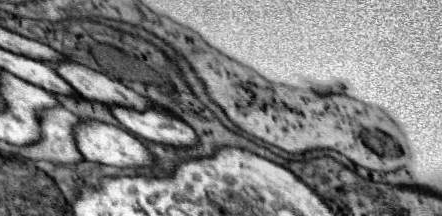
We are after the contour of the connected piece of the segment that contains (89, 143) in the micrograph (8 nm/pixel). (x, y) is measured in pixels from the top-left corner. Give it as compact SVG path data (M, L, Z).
M83 118L73 126L73 136L75 136L77 150L83 154L85 160L101 162L101 164L109 164L109 166L119 166L119 168L135 168L135 166L151 166L153 164L145 146L121 126L99 122L93 118Z

